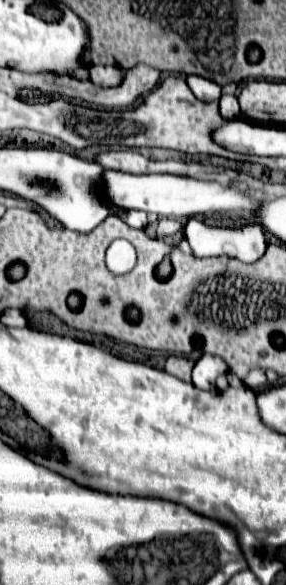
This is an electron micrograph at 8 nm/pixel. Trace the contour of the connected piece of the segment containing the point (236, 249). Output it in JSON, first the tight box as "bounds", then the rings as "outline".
{"bounds":[184,219,266,263],"outline":[[[190,219],[184,227],[184,235],[198,257],[228,255],[242,263],[254,263],[262,257],[262,253],[266,253],[266,237],[258,225],[220,229],[208,227],[198,219]]]}

